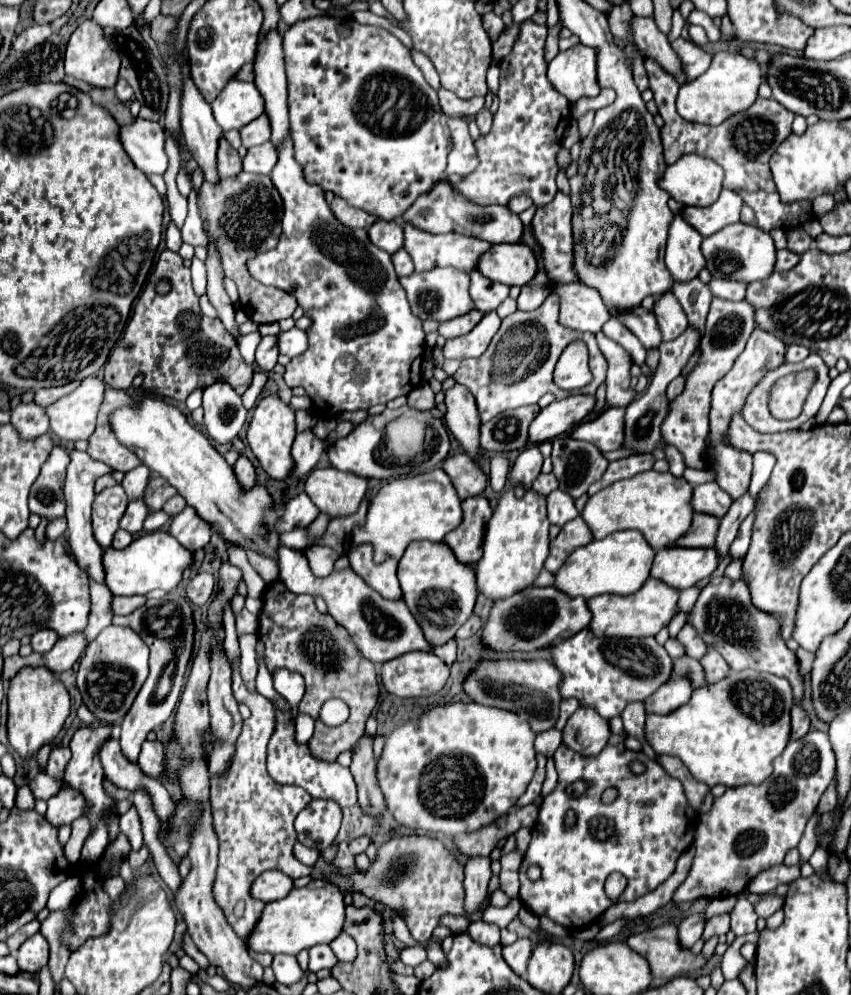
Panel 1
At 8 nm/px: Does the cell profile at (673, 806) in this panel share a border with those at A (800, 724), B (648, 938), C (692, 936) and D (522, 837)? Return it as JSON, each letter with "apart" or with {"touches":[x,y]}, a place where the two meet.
{"A":"apart","B":"apart","C":"apart","D":{"touches":[528,844]}}

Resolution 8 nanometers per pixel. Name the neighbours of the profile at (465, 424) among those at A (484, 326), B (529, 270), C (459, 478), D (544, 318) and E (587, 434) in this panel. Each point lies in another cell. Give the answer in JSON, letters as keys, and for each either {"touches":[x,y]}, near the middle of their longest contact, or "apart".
{"A":"apart","B":"apart","C":{"touches":[471,457]},"D":{"touches":[473,398]},"E":"apart"}

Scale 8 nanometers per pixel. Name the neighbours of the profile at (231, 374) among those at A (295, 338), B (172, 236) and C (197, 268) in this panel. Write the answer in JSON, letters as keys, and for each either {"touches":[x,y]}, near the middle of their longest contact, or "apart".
{"A":"apart","B":{"touches":[172,250]},"C":{"touches":[192,283]}}

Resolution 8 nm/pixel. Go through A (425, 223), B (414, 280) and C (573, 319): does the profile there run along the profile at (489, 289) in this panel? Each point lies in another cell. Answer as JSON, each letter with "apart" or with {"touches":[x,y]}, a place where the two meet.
{"A":"apart","B":{"touches":[469,293]},"C":"apart"}

